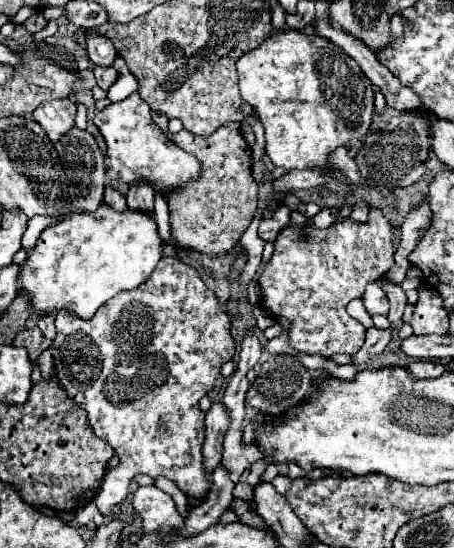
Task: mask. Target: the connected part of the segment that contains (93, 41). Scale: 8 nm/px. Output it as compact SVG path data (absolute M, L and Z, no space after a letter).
M85 30L85 42L87 42L87 54L93 64L97 66L111 66L113 58L117 56L117 51L112 41L107 36L101 34L91 34L91 30Z

